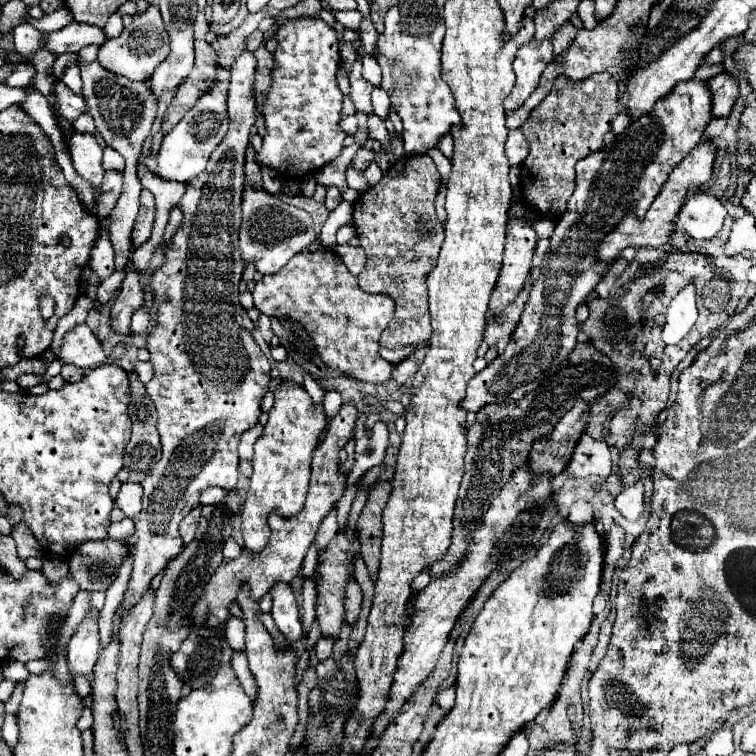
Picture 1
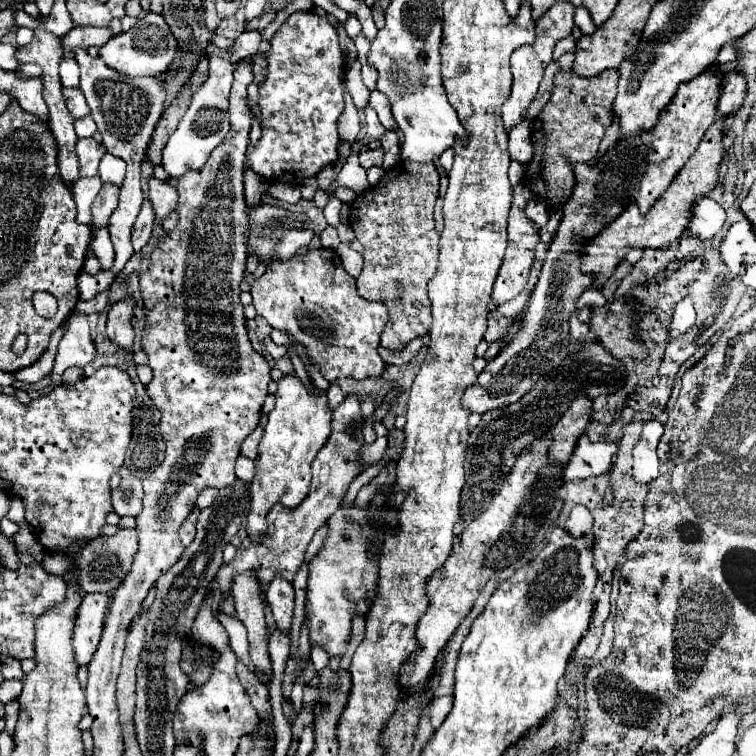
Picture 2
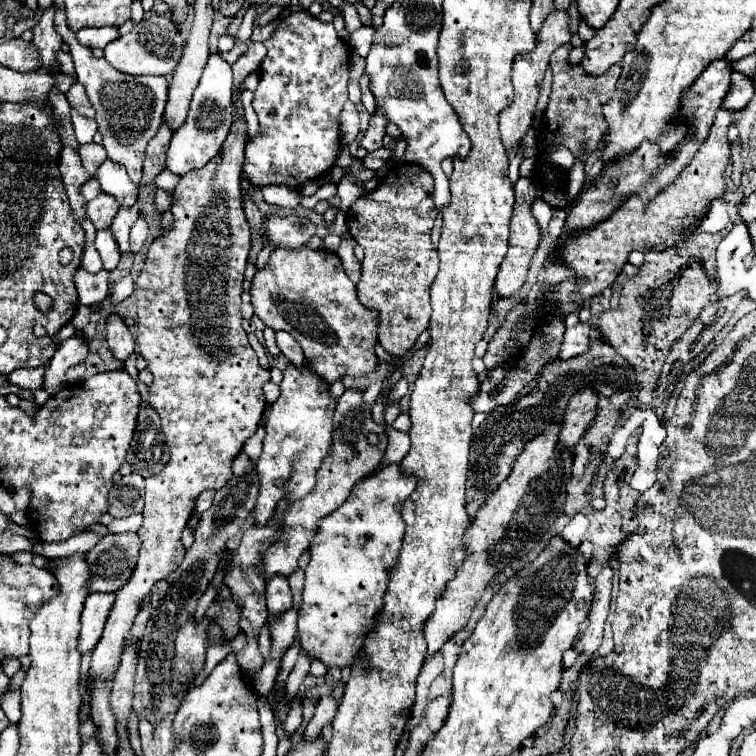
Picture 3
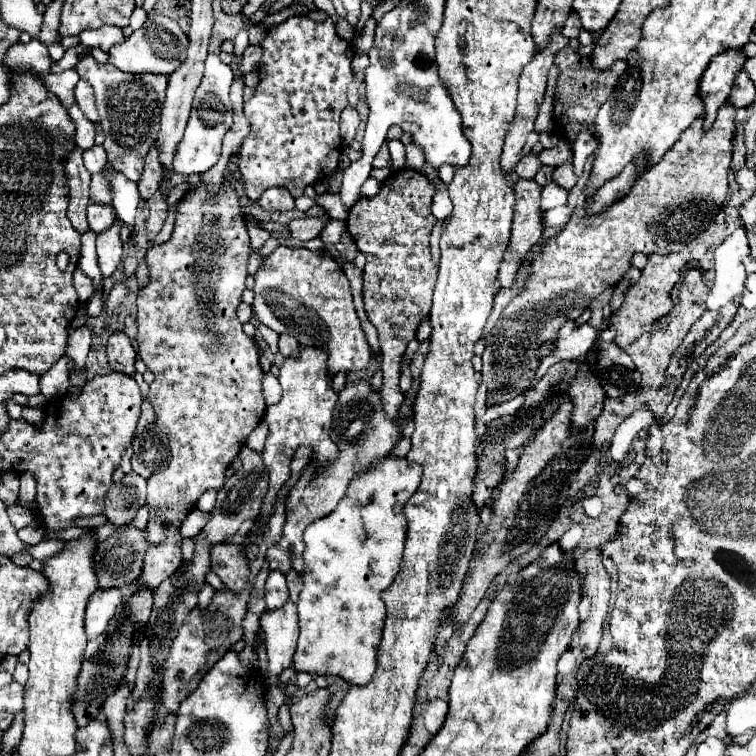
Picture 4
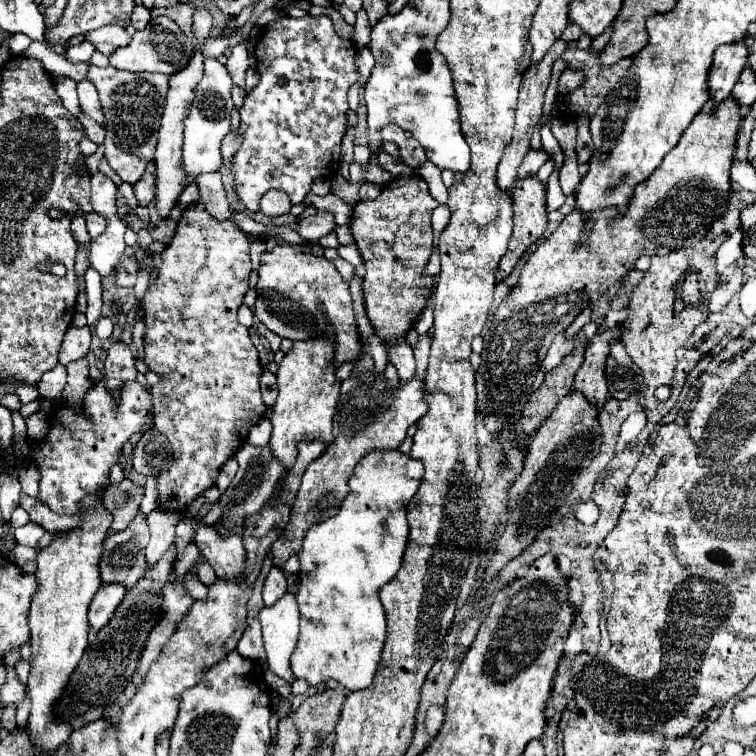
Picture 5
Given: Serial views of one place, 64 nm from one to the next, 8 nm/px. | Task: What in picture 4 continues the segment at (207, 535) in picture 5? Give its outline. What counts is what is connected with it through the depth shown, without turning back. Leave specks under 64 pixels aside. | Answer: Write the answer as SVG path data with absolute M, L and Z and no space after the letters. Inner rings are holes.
M220 542L210 548L210 560L212 570L220 576L226 588L232 592L242 592L242 588L248 582L248 556L246 556L246 544L238 542Z

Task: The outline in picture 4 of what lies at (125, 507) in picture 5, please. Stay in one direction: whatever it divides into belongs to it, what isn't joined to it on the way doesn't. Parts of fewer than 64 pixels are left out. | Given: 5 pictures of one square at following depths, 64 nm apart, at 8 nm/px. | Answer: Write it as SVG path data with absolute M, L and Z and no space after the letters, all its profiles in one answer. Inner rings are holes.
M134 472L114 482L106 496L104 516L114 526L130 524L146 500L146 480Z

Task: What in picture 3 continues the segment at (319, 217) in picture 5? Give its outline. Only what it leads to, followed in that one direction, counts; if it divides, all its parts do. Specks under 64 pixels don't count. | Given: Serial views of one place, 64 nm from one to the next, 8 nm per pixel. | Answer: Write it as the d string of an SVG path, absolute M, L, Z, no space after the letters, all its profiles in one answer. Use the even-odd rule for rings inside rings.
M270 216L266 220L266 226L268 242L272 242L276 248L300 248L316 234L316 226L310 220L298 216Z

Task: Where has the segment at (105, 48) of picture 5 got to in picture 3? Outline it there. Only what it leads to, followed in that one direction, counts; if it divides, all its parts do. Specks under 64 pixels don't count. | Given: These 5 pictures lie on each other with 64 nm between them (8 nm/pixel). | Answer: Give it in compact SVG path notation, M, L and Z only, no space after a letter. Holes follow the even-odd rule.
M104 26L104 28L86 28L86 30L80 30L76 34L78 42L88 46L88 48L106 48L112 40L116 40L120 34L118 34L118 28L116 26Z

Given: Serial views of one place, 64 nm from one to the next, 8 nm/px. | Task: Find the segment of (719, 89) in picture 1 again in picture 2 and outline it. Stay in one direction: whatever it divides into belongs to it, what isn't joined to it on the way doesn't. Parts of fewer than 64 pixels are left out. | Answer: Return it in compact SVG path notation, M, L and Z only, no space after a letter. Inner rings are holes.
M728 72L724 78L724 88L722 88L722 96L718 102L718 110L724 116L734 114L742 106L746 92L748 92L748 84L744 76L738 76L738 72Z

